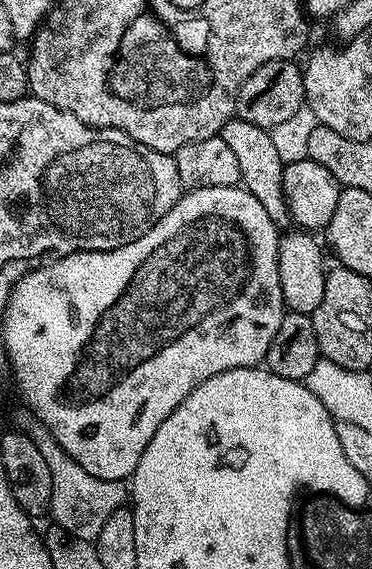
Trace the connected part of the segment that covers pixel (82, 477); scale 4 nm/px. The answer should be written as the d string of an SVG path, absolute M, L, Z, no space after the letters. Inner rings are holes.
M32 423L32 428L29 428L31 441L37 446L37 450L41 450L41 454L45 458L45 462L49 465L49 478L53 478L53 498L51 499L51 510L49 513L50 519L61 529L74 537L81 538L83 541L94 542L101 534L101 529L105 526L105 521L109 518L113 511L124 507L129 498L129 490L124 481L109 480L95 478L84 469L83 466L78 466L65 450L61 450L61 446L57 442L57 438L53 438L53 434L48 428L44 428L42 424Z

